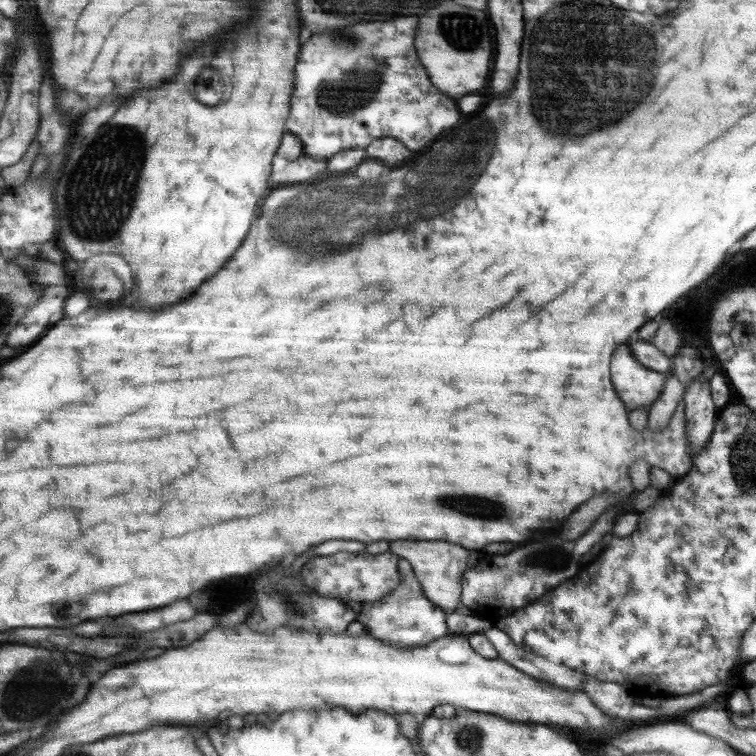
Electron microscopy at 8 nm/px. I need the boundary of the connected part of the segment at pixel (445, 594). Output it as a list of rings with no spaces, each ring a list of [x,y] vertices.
[[[390,542],[390,548],[394,554],[402,556],[401,559],[408,560],[412,565],[414,576],[417,576],[425,595],[445,612],[454,612],[460,604],[461,596],[464,594],[464,578],[468,571],[468,556],[470,552],[464,550],[458,544],[448,542]]]

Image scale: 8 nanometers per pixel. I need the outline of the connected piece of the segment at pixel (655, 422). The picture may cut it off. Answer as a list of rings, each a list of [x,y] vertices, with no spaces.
[[[670,375],[666,379],[660,398],[648,408],[646,432],[662,430],[670,423],[674,411],[678,408],[678,402],[683,400],[684,393],[684,384],[676,376]]]

